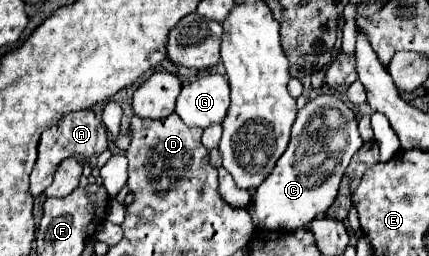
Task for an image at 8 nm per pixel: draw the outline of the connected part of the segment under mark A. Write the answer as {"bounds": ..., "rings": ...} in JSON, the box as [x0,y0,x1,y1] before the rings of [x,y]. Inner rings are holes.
{"bounds":[30,109,108,197],"rings":[[[84,109],[84,111],[74,111],[74,113],[68,113],[66,117],[62,117],[54,127],[46,129],[40,137],[40,143],[38,143],[38,159],[36,159],[36,165],[34,165],[34,171],[30,173],[30,193],[34,197],[38,197],[50,183],[52,183],[52,177],[54,177],[54,171],[56,167],[60,165],[62,159],[66,157],[78,157],[78,155],[84,155],[90,163],[90,157],[92,155],[100,155],[102,151],[108,149],[108,135],[106,135],[106,129],[102,125],[102,121],[96,119],[96,115],[90,111],[90,109]]]}

